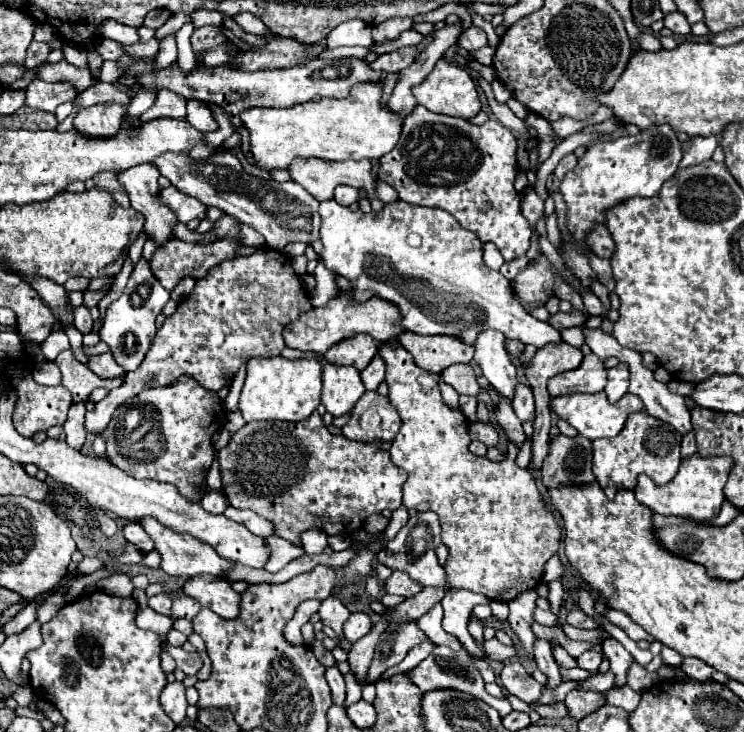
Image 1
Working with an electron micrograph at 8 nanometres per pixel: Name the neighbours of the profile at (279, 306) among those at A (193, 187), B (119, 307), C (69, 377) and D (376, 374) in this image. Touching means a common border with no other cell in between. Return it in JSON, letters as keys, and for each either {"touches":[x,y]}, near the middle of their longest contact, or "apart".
{"A":{"touches":[273,248]},"B":{"touches":[145,354]},"C":{"touches":[117,385]},"D":"apart"}

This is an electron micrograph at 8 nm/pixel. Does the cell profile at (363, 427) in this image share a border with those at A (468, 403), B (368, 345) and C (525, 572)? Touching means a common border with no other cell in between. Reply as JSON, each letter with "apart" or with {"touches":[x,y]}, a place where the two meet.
{"A":"apart","B":"apart","C":{"touches":[398,415]}}

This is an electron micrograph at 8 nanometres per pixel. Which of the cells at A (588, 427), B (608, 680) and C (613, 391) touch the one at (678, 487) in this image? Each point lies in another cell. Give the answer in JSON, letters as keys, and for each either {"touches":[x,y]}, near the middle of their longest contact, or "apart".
{"A":"apart","B":"apart","C":"apart"}

